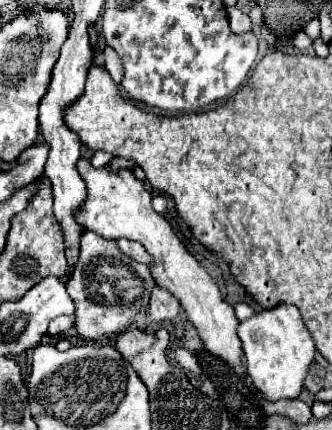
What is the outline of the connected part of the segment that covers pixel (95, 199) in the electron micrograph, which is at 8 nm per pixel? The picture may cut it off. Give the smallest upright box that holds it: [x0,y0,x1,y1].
[76,159,252,387]

